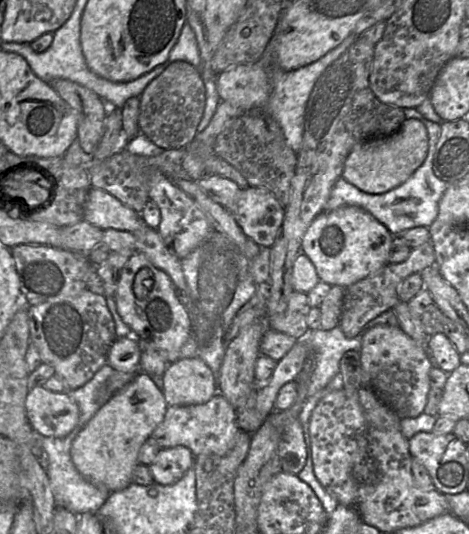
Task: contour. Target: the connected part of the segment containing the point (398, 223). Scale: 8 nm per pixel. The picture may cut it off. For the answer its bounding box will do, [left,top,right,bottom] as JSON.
[324,108,449,236]

